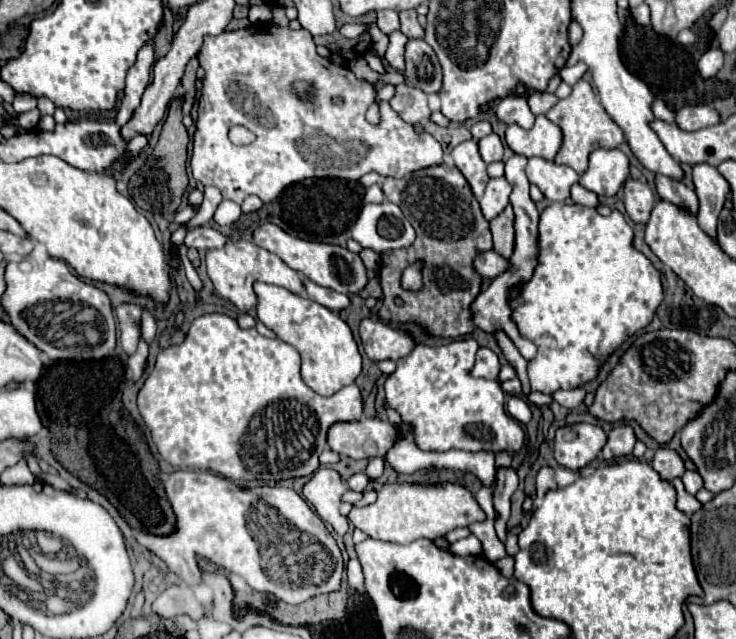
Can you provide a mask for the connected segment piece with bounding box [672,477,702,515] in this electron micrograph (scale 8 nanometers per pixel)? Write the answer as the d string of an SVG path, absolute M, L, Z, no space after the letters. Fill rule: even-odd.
M676 477L676 479L672 481L672 485L676 487L676 493L678 493L678 503L676 503L676 507L678 507L680 511L684 511L684 513L692 515L692 513L696 513L696 511L700 511L700 509L702 509L702 503L700 503L694 495L686 493L686 489L684 489L684 485L682 485L682 479L680 479L680 477Z

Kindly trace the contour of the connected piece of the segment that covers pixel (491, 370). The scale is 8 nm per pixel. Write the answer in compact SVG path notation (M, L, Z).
M480 349L478 355L476 355L476 365L474 365L474 371L472 375L478 375L478 377L486 377L486 379L498 379L498 373L500 373L500 359L494 351L490 349Z

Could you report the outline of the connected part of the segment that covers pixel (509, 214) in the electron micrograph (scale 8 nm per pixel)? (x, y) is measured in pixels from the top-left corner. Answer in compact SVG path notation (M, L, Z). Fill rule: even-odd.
M508 205L498 217L490 221L492 237L494 237L494 249L502 257L510 257L514 251L514 211L512 205Z

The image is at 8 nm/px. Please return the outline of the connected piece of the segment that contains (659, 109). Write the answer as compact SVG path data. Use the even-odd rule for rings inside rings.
M662 99L654 101L654 115L656 119L662 119L666 123L676 123L676 111L672 111Z

